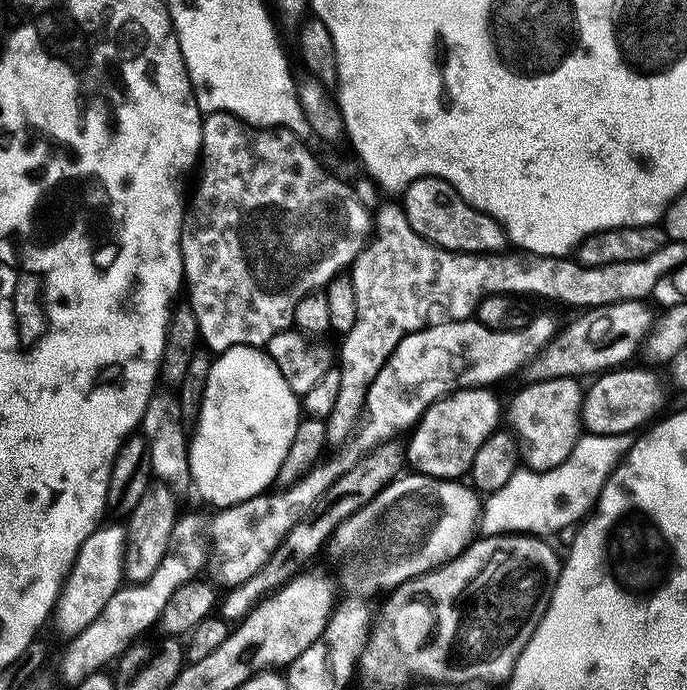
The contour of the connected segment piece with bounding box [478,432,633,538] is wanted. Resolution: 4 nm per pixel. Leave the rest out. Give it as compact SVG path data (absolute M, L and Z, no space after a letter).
M629 433L606 434L605 436L581 435L574 450L558 466L545 472L534 472L521 467L502 486L502 490L487 493L480 513L479 531L484 536L505 534L531 534L541 538L558 534L563 528L571 528L583 521L596 507L596 500L608 475L620 465L625 454L632 448L633 437Z

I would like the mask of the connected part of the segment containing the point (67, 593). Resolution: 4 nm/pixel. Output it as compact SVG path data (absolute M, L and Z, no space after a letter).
M102 524L90 534L79 547L78 558L71 573L64 581L63 590L53 608L53 621L68 638L81 633L96 616L102 612L107 602L124 582L124 556L127 527L123 524Z

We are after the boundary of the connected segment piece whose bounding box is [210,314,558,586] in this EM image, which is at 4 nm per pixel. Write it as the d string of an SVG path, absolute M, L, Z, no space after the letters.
M540 314L533 315L525 328L513 332L490 330L474 318L443 323L433 323L398 342L386 366L378 370L378 378L370 382L364 415L356 431L337 447L340 449L332 457L329 455L321 459L316 467L289 488L269 490L263 496L219 509L216 517L211 517L210 571L216 575L217 585L241 584L246 582L246 578L258 574L258 570L266 566L266 558L278 550L282 538L290 534L292 527L311 510L323 492L330 490L330 486L334 486L342 474L349 472L379 444L397 439L401 435L399 432L407 433L435 400L461 388L492 386L495 380L512 376L519 368L520 371L527 369L528 364L551 343L558 332L558 324Z

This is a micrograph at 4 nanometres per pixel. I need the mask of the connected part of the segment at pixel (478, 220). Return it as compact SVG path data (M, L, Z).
M427 176L410 182L402 194L402 207L412 229L437 248L465 254L500 254L509 247L508 235L500 223L472 208L445 180Z

